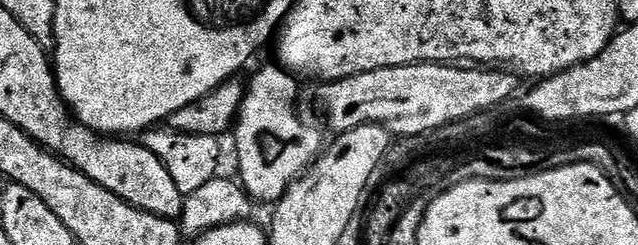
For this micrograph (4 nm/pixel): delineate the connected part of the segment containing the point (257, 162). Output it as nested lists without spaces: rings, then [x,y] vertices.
[[[282,66],[275,67],[262,68],[251,78],[250,84],[248,80],[248,87],[242,97],[242,109],[238,112],[237,121],[232,129],[236,150],[239,151],[240,183],[246,189],[247,195],[258,202],[281,200],[296,181],[311,171],[312,165],[324,148],[321,134],[298,117],[298,108],[294,105],[298,100],[298,84],[293,80],[294,76]]]

